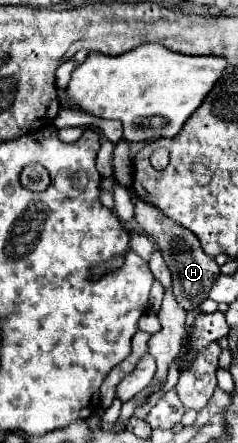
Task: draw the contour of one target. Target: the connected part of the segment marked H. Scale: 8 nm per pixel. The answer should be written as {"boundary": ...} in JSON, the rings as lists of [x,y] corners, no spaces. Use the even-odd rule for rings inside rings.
{"boundary":[[[139,201],[135,205],[135,221],[155,241],[157,249],[161,251],[161,255],[163,255],[169,271],[171,271],[171,277],[173,277],[173,295],[175,295],[177,303],[187,313],[199,311],[199,305],[207,299],[211,285],[219,277],[219,265],[215,263],[215,259],[209,257],[201,249],[199,239],[197,239],[197,235],[193,235],[193,231],[189,231],[183,225],[171,221],[167,215],[157,211],[157,207],[153,207],[151,203]]]}

